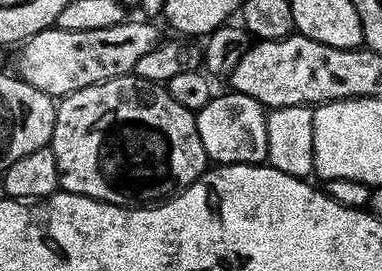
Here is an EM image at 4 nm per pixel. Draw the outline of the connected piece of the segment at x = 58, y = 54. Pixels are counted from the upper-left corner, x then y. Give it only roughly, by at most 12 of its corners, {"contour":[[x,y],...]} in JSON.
{"contour":[[143,18],[54,26],[22,41],[17,75],[52,98],[134,73],[161,43]]}

